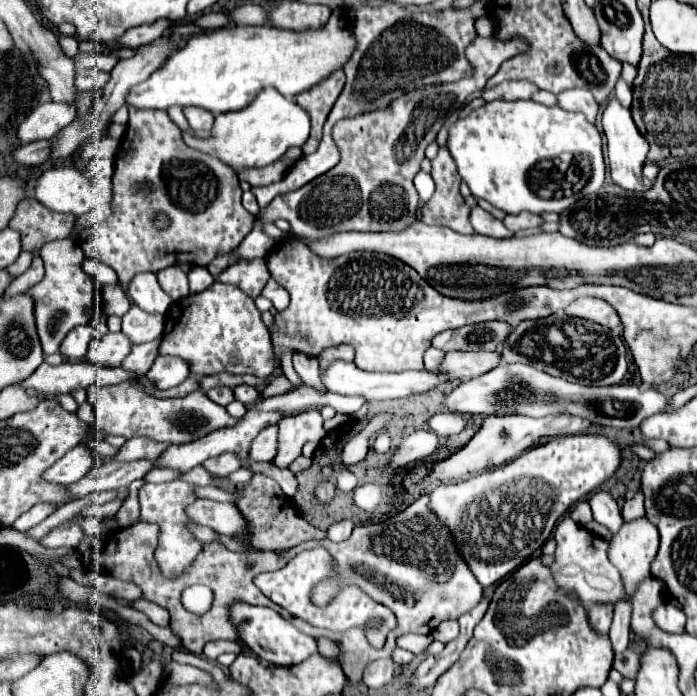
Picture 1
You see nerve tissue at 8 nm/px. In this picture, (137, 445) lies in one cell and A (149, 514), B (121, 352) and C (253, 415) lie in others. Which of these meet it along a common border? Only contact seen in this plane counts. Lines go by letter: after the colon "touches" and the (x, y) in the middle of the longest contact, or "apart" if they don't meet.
A: apart
B: apart
C: touches (162, 451)

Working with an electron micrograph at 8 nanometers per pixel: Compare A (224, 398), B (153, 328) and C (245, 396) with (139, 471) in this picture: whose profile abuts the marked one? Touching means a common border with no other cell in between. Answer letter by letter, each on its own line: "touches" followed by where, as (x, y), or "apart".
A: apart
B: apart
C: apart

